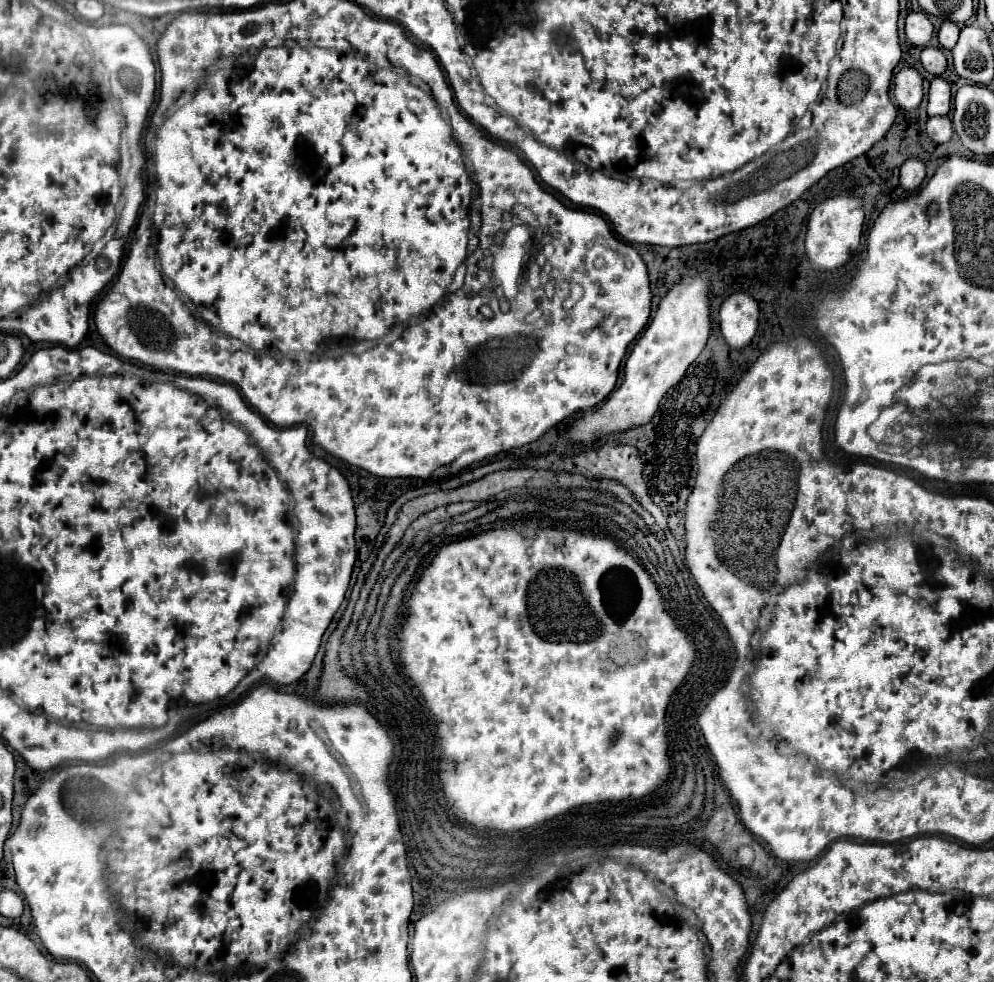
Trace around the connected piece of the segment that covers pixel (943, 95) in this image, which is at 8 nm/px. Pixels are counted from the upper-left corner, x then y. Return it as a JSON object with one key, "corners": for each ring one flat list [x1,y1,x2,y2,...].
{"corners":[[934,78,928,92,928,116,946,116,952,106,950,84,944,78]]}

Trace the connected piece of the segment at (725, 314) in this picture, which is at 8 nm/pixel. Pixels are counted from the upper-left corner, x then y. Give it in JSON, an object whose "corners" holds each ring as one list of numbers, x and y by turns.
{"corners":[[736,292,728,296,718,314,720,332,724,336,724,342,732,350,746,348,758,328,758,304,750,294]]}

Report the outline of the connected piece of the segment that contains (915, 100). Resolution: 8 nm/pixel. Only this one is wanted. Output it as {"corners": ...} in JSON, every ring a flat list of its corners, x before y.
{"corners":[[902,68,894,78,894,98,900,108,916,110,924,98,922,76,914,68]]}

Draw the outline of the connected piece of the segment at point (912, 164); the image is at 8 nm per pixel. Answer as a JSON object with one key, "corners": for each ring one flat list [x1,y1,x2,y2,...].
{"corners":[[910,158,902,168,900,168,900,186,908,192,914,192,920,188,922,180,924,180,926,172,924,172,924,162]]}

